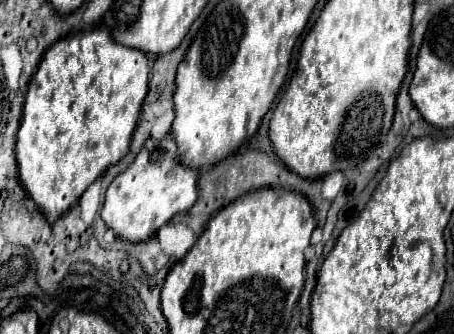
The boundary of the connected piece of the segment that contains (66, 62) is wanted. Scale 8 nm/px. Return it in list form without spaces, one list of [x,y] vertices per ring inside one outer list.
[[[91,29],[91,31],[81,31],[81,33],[73,33],[69,37],[63,37],[59,41],[55,41],[43,55],[37,73],[31,77],[29,81],[29,89],[27,89],[27,97],[25,97],[25,105],[23,105],[23,117],[21,117],[21,127],[17,133],[17,167],[19,167],[19,179],[23,183],[23,187],[27,189],[27,193],[31,195],[31,199],[45,211],[45,215],[49,217],[49,221],[55,221],[61,213],[69,211],[79,197],[83,195],[83,191],[99,177],[105,173],[105,169],[113,163],[117,163],[127,151],[129,151],[129,141],[131,141],[131,133],[137,125],[139,119],[139,111],[143,105],[143,99],[147,95],[147,79],[149,79],[149,59],[147,53],[141,49],[131,49],[125,47],[121,43],[117,43],[109,29]]]

